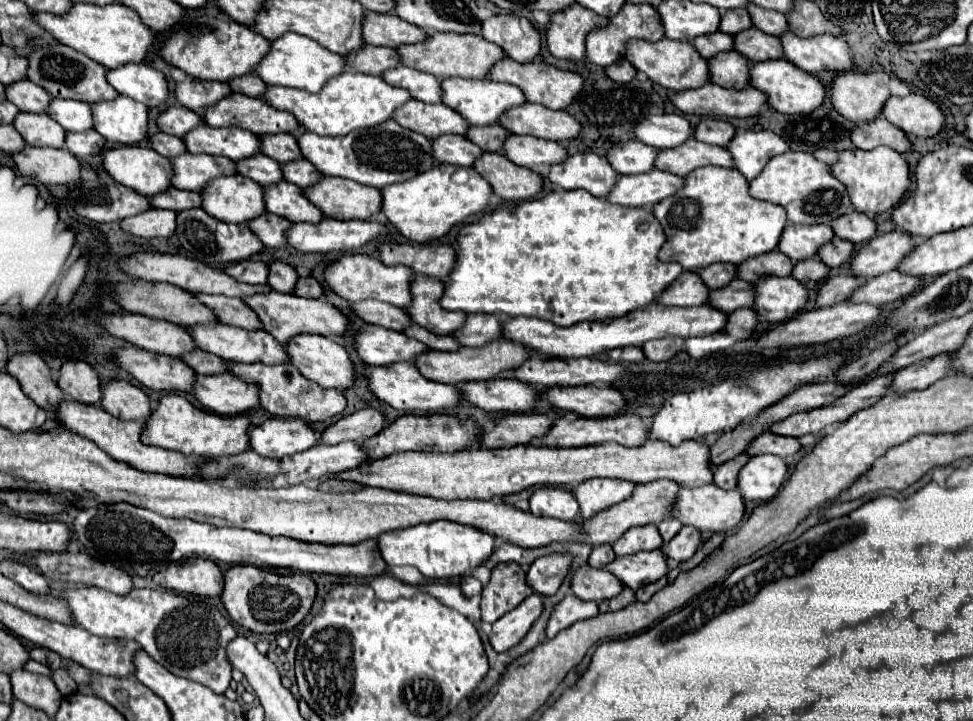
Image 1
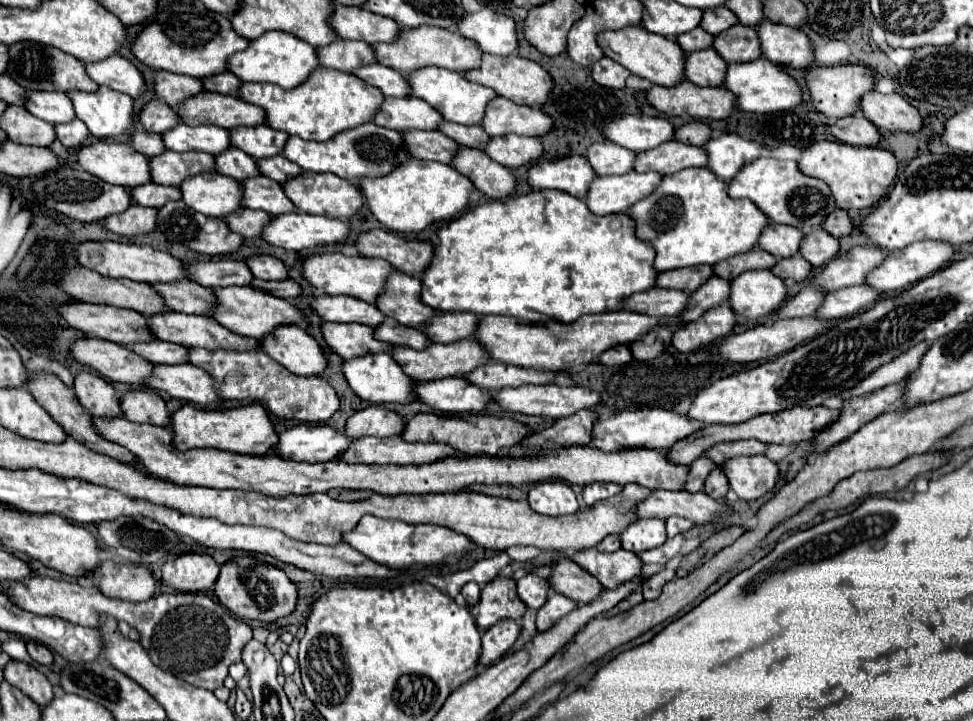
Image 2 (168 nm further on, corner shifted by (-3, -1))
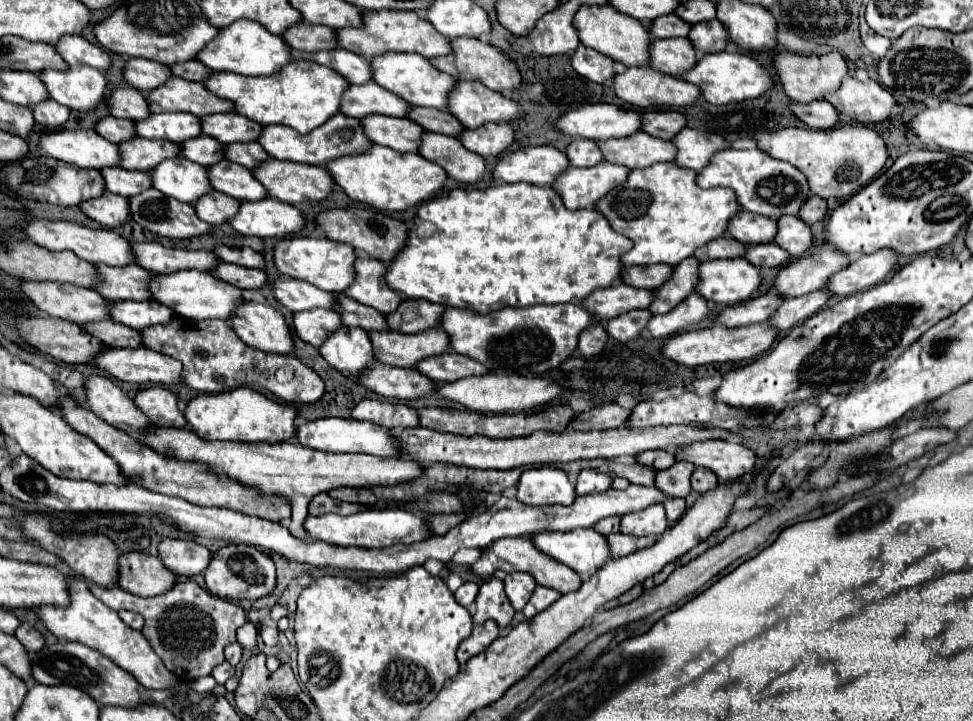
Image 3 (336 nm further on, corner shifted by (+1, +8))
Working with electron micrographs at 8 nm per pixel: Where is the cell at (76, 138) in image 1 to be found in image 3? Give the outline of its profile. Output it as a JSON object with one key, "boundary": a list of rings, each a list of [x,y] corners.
{"boundary":[[[48,100],[48,102],[40,102],[36,106],[32,106],[34,118],[38,124],[42,124],[48,130],[56,130],[62,128],[68,118],[70,118],[70,110],[66,106],[60,106],[56,100]]]}

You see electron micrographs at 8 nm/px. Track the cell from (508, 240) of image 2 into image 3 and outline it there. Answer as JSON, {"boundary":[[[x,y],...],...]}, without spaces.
{"boundary":[[[500,184],[500,186],[490,186],[486,190],[456,188],[456,190],[448,192],[448,194],[442,194],[442,196],[436,196],[434,200],[424,202],[418,208],[416,220],[414,220],[414,228],[410,230],[408,244],[396,256],[396,260],[388,266],[386,278],[388,278],[388,286],[392,286],[396,292],[404,294],[406,298],[424,298],[428,302],[444,304],[448,308],[470,308],[474,312],[488,314],[488,312],[496,312],[496,310],[500,310],[504,306],[524,308],[524,306],[534,306],[534,304],[582,302],[594,290],[612,286],[614,282],[618,282],[622,278],[624,264],[620,262],[620,254],[626,254],[628,250],[632,250],[632,240],[624,238],[622,234],[616,234],[616,230],[612,230],[612,226],[608,226],[608,218],[604,218],[604,214],[600,214],[596,208],[588,208],[588,210],[564,210],[564,202],[560,202],[560,194],[556,194],[556,190],[552,190],[552,186]]]}

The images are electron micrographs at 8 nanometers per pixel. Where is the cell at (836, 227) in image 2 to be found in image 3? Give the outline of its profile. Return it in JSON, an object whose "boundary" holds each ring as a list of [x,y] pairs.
{"boundary":[[[812,196],[812,198],[808,198],[808,202],[802,206],[800,218],[802,218],[804,222],[808,222],[808,224],[814,224],[814,222],[824,220],[826,212],[828,212],[826,200],[820,198],[820,196]]]}

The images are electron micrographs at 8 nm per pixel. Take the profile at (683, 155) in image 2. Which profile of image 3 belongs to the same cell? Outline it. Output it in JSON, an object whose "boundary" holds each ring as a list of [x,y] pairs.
{"boundary":[[[636,132],[628,138],[598,142],[604,160],[622,164],[628,168],[646,168],[656,162],[670,162],[676,156],[676,144],[672,140],[652,138],[650,134]]]}

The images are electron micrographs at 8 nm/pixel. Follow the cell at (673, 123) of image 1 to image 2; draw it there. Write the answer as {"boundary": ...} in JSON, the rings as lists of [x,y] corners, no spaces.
{"boundary":[[[624,115],[618,119],[608,121],[600,127],[602,135],[634,153],[648,151],[660,143],[672,141],[674,125],[662,117],[648,117],[648,115]]]}

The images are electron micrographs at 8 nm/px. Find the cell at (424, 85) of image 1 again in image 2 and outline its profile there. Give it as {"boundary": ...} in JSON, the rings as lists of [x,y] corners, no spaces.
{"boundary":[[[372,63],[370,67],[358,67],[352,71],[352,75],[360,77],[362,81],[366,81],[368,85],[376,87],[382,91],[384,97],[408,97],[408,83],[402,77],[402,73],[384,67],[380,63]]]}

